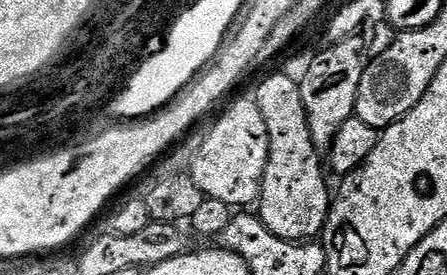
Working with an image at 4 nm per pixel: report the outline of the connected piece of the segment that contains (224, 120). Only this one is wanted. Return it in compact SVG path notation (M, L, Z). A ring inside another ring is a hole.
M254 98L239 99L215 124L203 139L199 152L189 167L193 181L203 190L204 196L225 201L233 209L247 209L258 204L263 188L265 165L269 161L269 133L265 117Z

